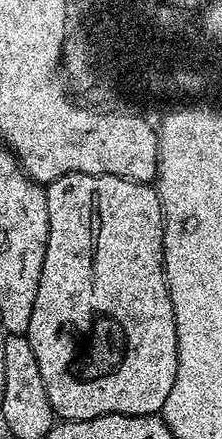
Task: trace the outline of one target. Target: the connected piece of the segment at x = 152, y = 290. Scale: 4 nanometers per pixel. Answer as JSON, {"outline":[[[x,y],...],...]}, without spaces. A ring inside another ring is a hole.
{"outline":[[[65,174],[49,183],[45,192],[48,200],[48,240],[44,268],[40,272],[40,288],[36,288],[36,304],[32,307],[32,320],[28,323],[25,338],[32,344],[32,352],[36,352],[36,364],[40,364],[40,376],[55,415],[72,422],[92,420],[105,414],[157,415],[164,408],[164,400],[168,400],[168,392],[172,392],[172,384],[176,384],[178,367],[176,320],[166,283],[166,261],[162,251],[162,202],[157,189],[145,182],[133,182],[107,174]]]}

